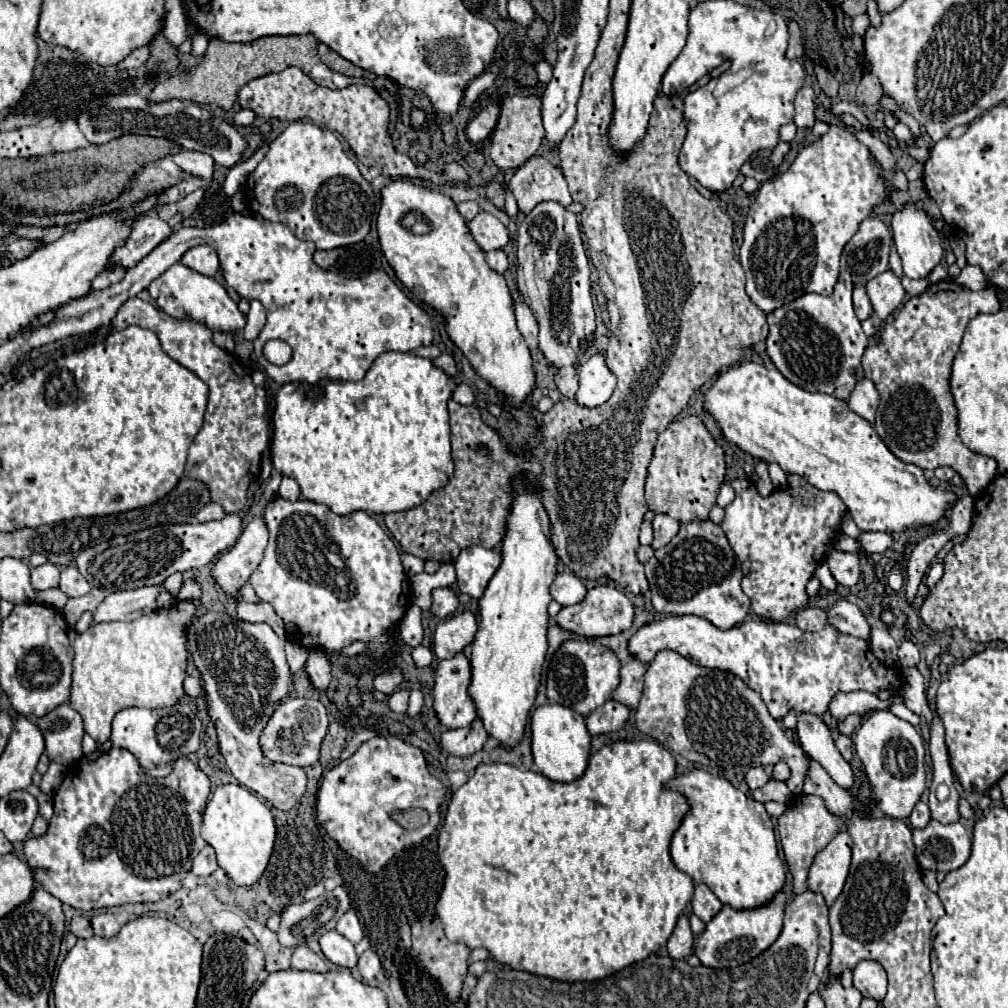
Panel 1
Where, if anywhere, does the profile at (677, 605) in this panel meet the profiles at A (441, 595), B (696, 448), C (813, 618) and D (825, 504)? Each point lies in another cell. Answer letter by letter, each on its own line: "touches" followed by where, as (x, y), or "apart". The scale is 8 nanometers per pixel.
A: apart
B: touches (694, 519)
C: apart
D: touches (740, 566)

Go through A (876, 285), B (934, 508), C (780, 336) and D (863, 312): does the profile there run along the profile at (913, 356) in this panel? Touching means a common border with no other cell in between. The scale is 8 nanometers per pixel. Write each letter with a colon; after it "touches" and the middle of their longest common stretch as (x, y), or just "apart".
A: touches (891, 317)
B: touches (891, 451)
C: touches (861, 358)
D: apart

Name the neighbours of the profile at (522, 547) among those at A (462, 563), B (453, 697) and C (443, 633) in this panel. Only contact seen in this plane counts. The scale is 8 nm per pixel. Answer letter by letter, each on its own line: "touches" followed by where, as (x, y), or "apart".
A: touches (493, 574)
B: touches (469, 688)
C: touches (476, 624)

